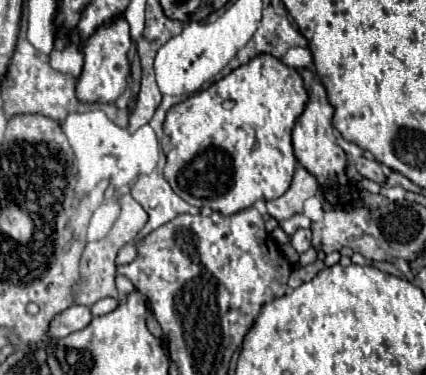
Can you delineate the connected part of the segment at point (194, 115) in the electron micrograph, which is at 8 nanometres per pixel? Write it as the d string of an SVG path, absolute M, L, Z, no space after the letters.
M258 54L254 60L250 60L248 64L236 68L234 72L230 72L228 76L224 76L222 80L214 82L210 88L202 90L202 92L196 92L192 94L190 98L186 98L184 102L172 106L166 114L166 120L164 120L164 132L168 134L170 142L172 142L172 150L166 154L168 160L166 160L166 168L164 168L164 178L166 182L172 186L172 190L182 198L186 200L188 204L192 206L198 206L198 208L212 208L220 214L236 214L244 208L250 208L256 200L272 200L272 198L278 198L286 192L286 188L290 188L290 180L294 178L294 168L296 168L296 156L294 156L294 148L292 148L292 128L294 128L294 122L296 118L302 114L304 106L306 106L306 100L308 100L308 90L304 88L304 82L302 82L302 76L286 66L284 62L280 62L278 58L270 56L270 54Z

